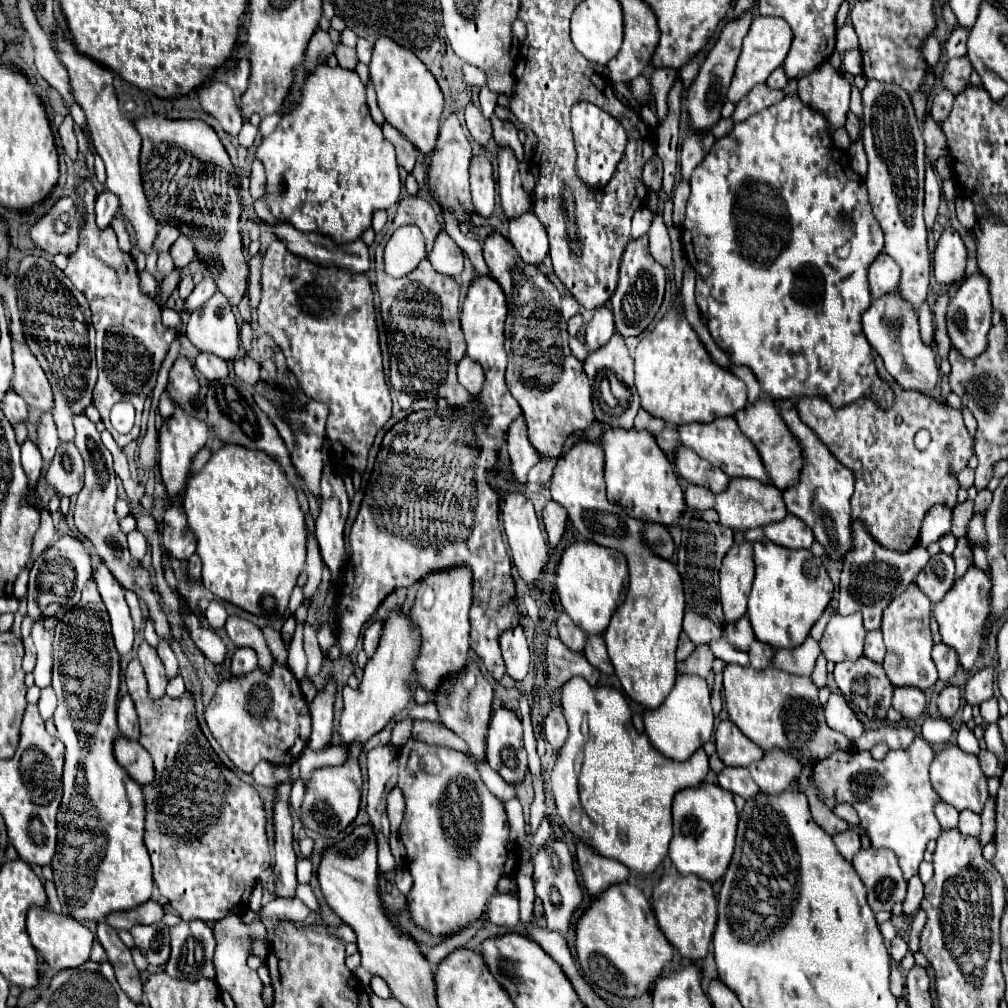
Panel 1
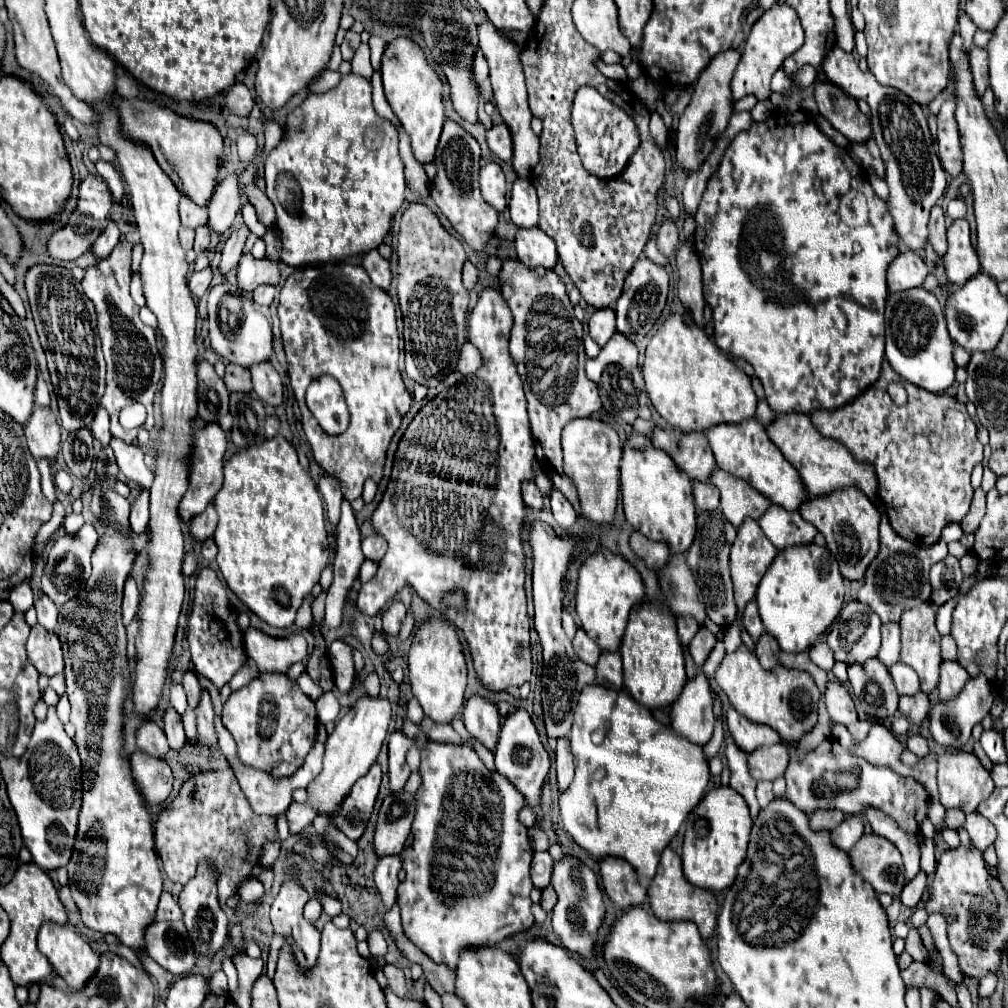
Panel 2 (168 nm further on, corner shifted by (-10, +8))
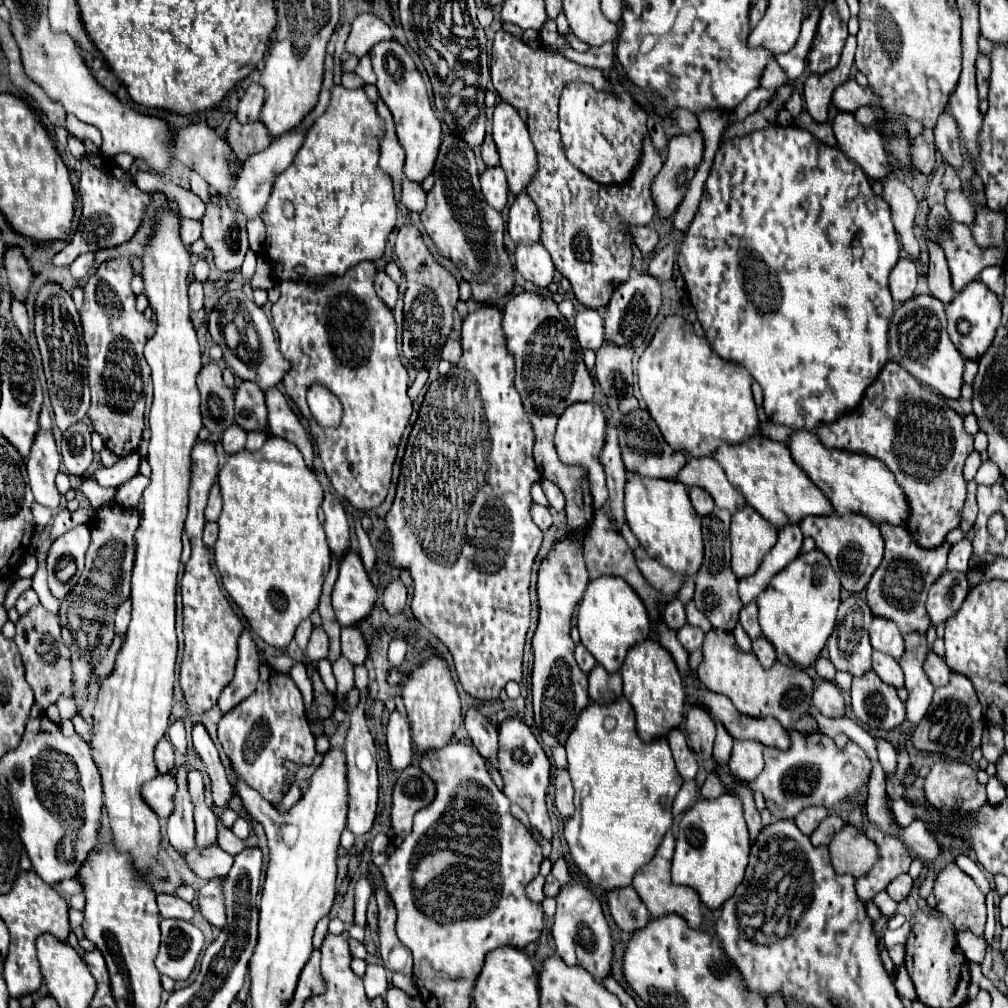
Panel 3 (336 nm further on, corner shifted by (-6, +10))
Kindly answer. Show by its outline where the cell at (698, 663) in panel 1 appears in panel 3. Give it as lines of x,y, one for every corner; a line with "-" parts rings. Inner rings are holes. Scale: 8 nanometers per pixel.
683,625
683,627
677,631
677,639
679,639
679,643
681,643
687,651
693,651
693,649
699,649
699,647
703,645
705,633
703,633
699,627

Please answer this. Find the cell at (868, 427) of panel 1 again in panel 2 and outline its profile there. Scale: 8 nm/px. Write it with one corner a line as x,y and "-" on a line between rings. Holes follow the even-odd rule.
887,369
885,375
879,377
861,397
853,399
845,407
833,411
827,409
811,411
809,417
823,437
839,441
849,449
855,461
871,465
875,469
879,481
879,499
897,535
913,545
929,547
931,543
937,543
941,539
941,529
947,523
951,521
959,523
963,515
967,515
973,497
973,487
969,483
969,477
973,467
983,461
983,445
977,439
975,423
969,417
963,403
957,403
957,399
945,393
931,393
903,381
903,387
907,389
909,395
909,403
905,407
897,407
893,405
887,393
887,385
893,379
897,379
895,373

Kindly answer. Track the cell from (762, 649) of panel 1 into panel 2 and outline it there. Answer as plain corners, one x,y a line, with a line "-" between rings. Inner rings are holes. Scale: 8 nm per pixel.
763,633
761,639
757,641
755,653
757,653
757,657
759,657
759,661
761,661
761,665
763,665
765,669
773,669
773,667
779,663
779,653
781,653
781,649
779,649
777,641
775,641
769,633

